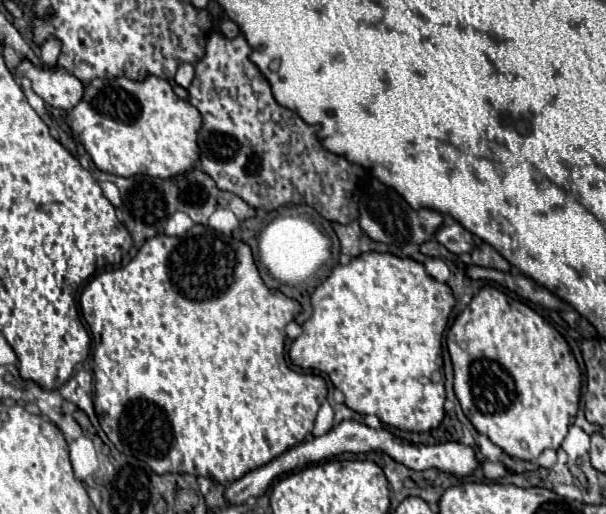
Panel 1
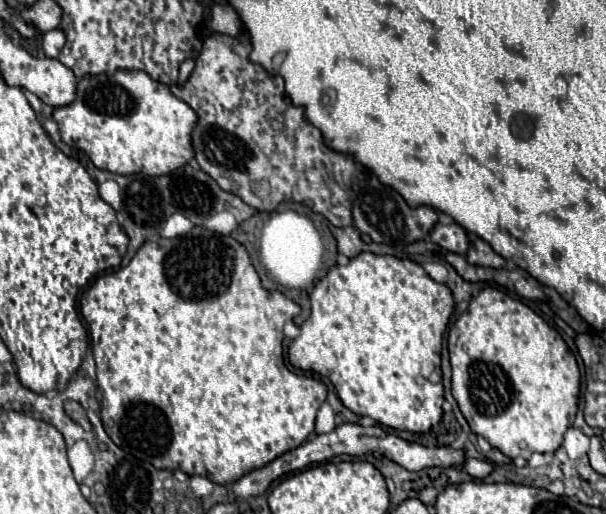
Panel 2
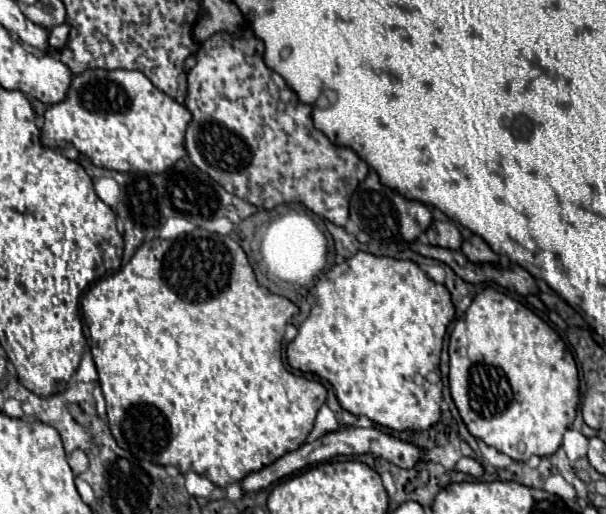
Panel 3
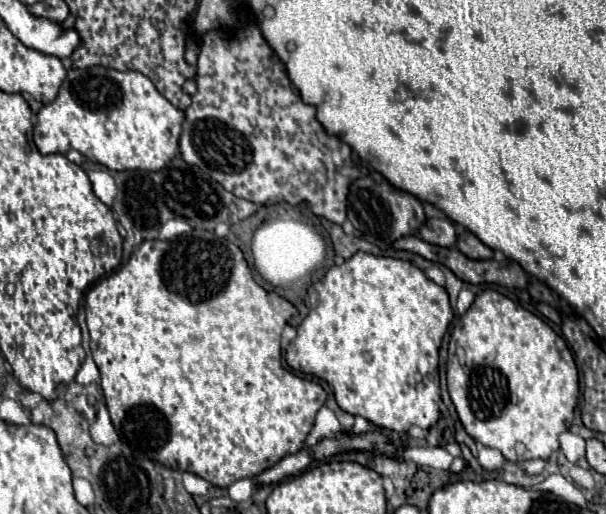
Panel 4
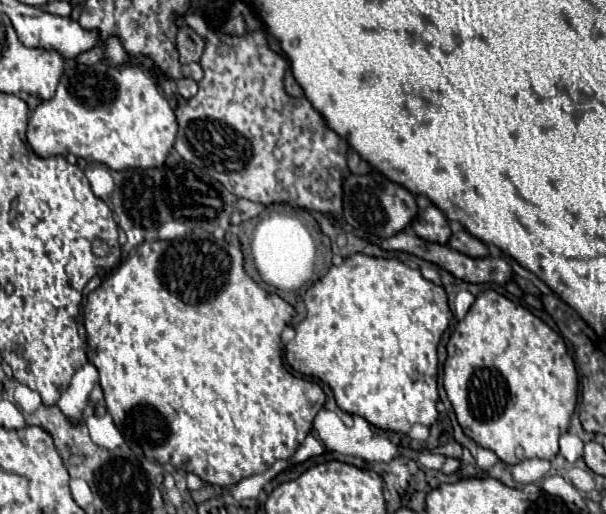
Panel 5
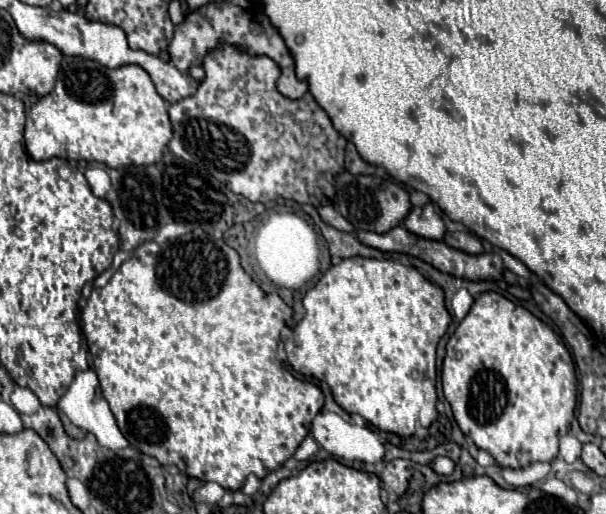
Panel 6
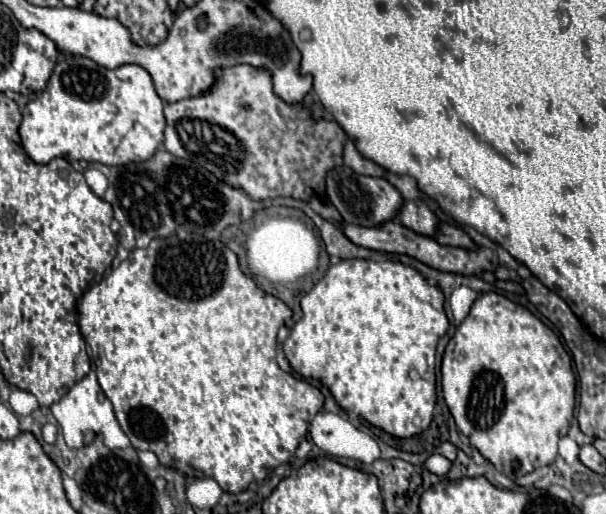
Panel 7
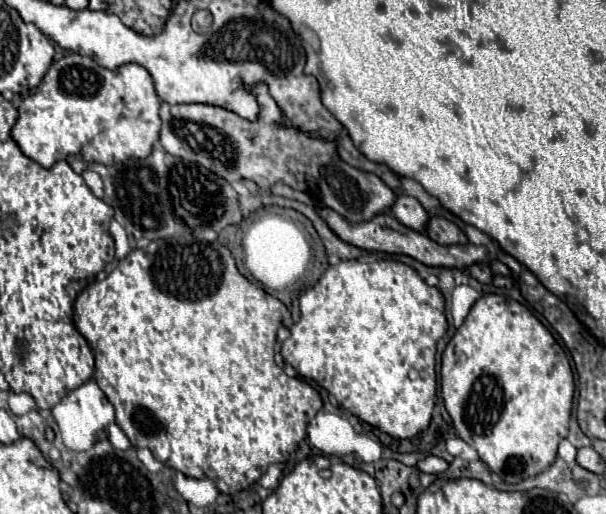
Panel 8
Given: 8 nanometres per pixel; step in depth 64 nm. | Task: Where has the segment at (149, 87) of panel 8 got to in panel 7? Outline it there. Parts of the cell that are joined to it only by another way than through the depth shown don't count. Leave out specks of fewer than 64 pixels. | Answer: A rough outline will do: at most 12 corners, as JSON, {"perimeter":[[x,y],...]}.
{"perimeter":[[54,66],[18,134],[36,164],[120,166],[162,144],[142,66]]}

